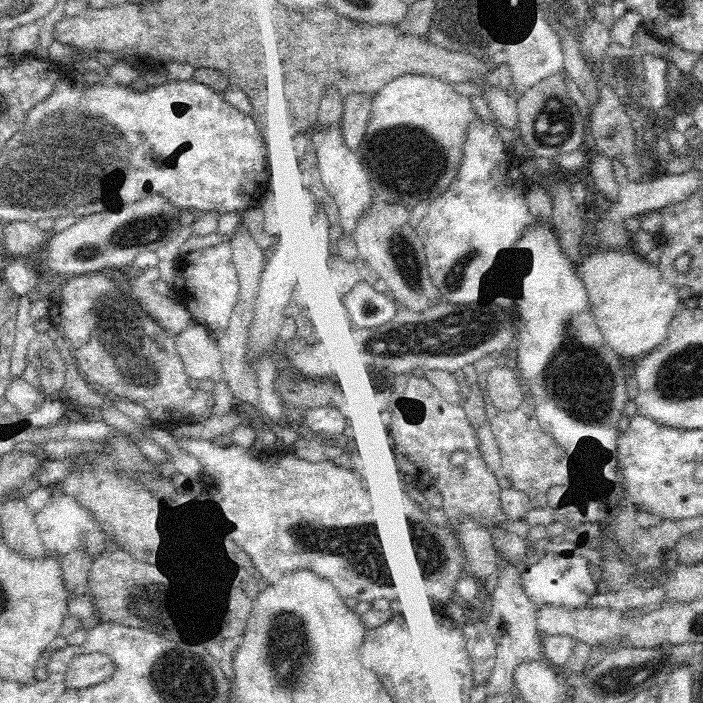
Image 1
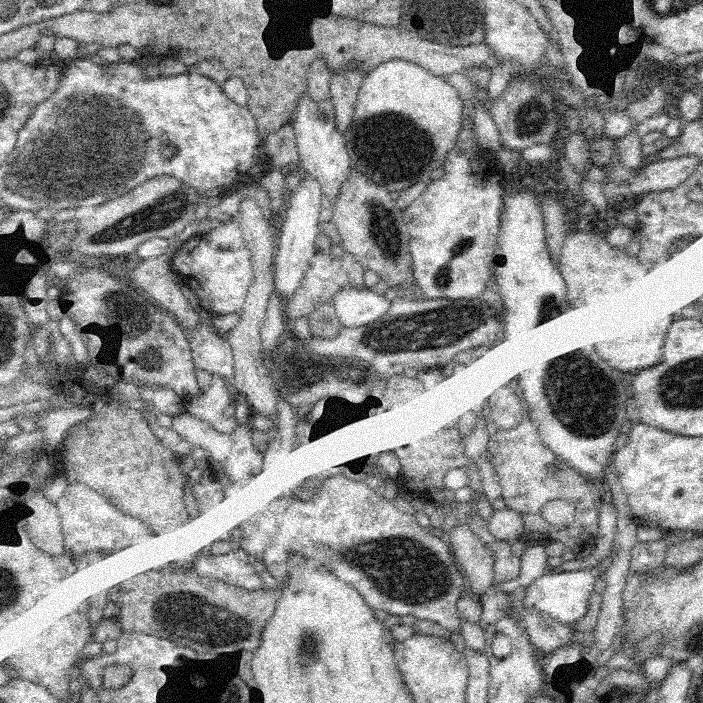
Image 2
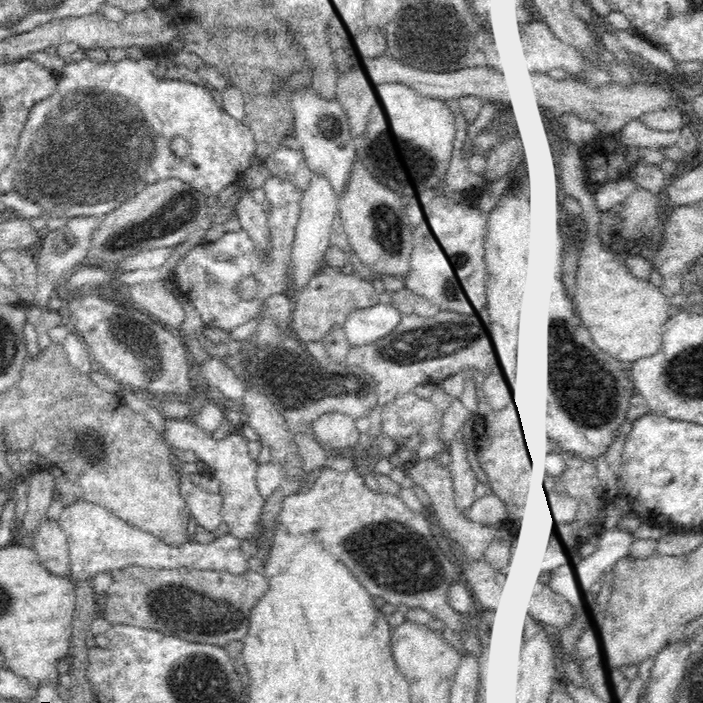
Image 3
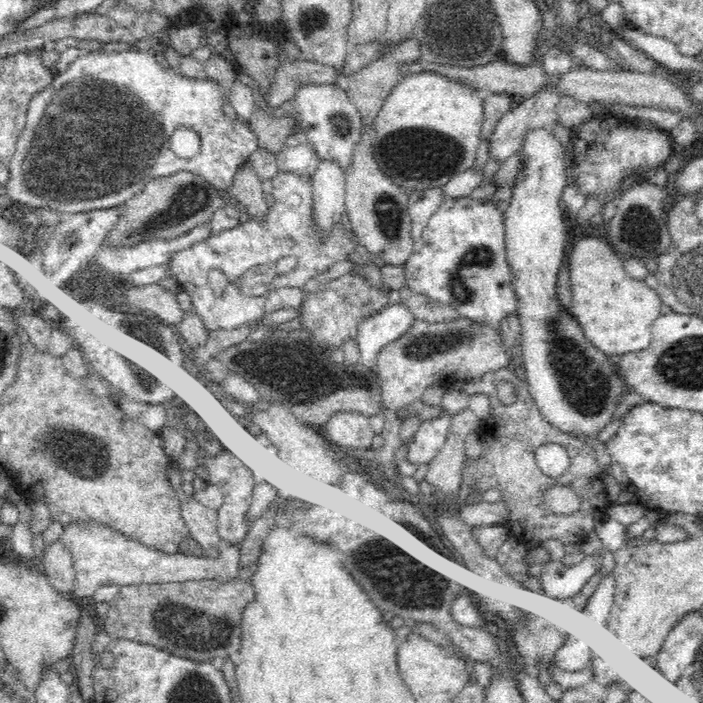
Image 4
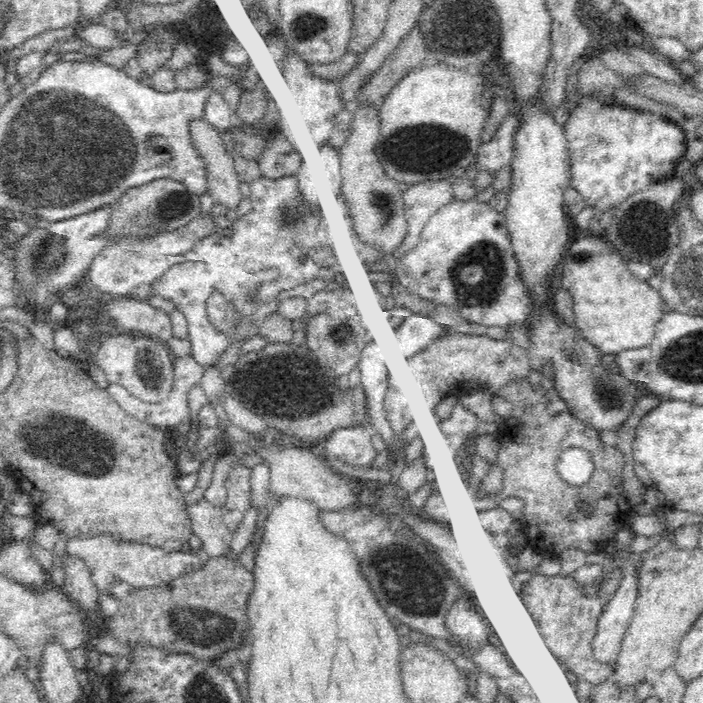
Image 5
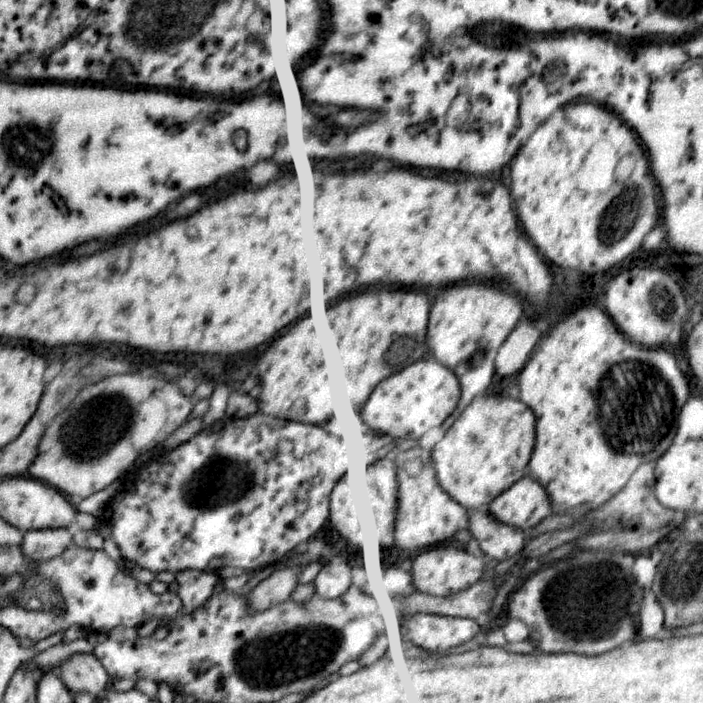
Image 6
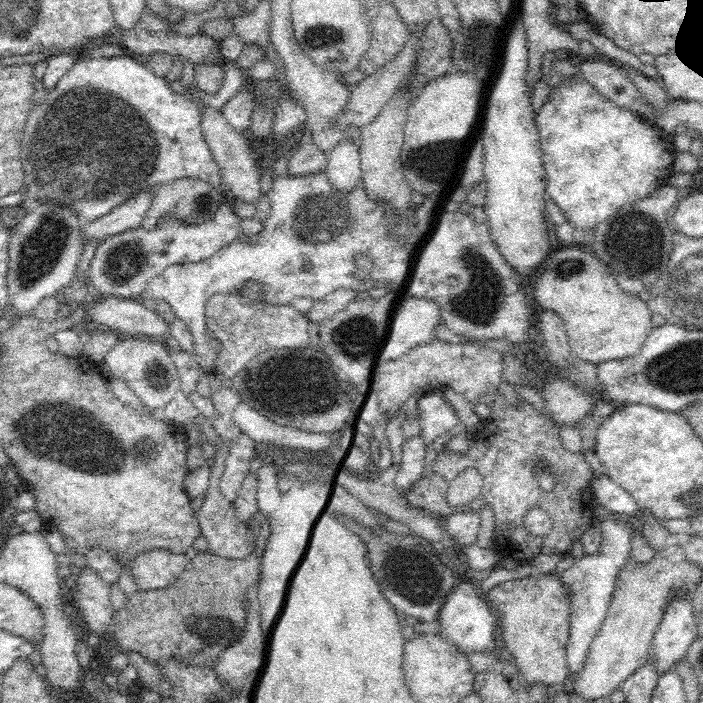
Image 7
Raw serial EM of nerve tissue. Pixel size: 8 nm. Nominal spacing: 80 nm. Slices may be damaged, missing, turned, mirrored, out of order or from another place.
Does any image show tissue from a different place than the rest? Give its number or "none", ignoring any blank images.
6

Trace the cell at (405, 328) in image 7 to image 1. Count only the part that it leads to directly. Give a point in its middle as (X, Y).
(369, 307)

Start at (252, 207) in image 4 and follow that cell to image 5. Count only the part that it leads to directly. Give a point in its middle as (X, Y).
(222, 179)

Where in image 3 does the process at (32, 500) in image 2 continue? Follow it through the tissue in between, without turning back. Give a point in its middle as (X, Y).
(51, 546)

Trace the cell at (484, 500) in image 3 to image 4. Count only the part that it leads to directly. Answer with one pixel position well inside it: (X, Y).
(482, 514)

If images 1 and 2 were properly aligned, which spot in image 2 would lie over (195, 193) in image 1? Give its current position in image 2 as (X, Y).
(204, 178)

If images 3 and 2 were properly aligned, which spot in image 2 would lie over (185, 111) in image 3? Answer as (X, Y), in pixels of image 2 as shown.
(183, 106)

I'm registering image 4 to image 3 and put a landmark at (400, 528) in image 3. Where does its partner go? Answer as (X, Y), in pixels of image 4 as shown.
(410, 525)

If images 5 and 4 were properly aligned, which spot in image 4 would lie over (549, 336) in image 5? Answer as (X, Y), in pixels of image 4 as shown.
(548, 340)

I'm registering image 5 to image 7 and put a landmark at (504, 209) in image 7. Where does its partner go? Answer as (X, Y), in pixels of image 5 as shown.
(524, 206)

